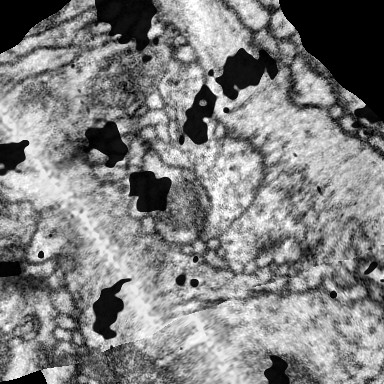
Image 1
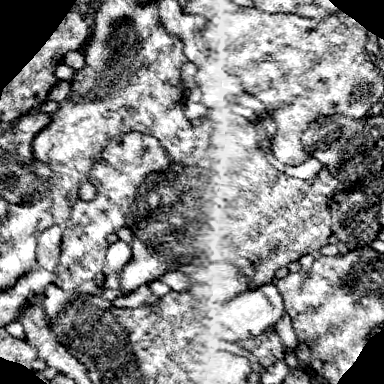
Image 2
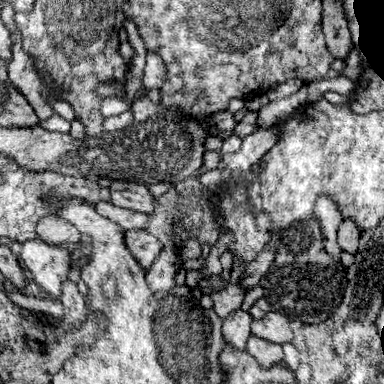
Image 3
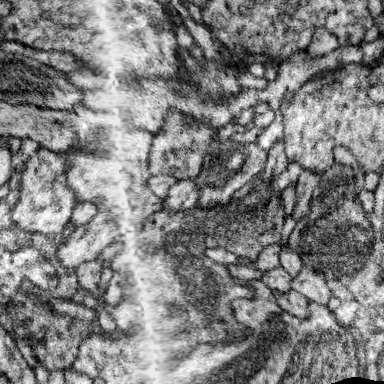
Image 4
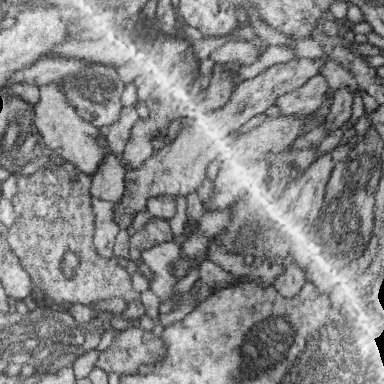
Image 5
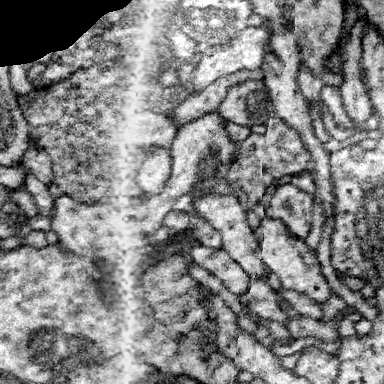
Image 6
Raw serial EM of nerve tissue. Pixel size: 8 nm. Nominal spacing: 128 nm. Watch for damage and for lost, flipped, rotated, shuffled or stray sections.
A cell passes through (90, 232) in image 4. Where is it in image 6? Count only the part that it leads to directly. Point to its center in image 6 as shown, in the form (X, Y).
(296, 267)

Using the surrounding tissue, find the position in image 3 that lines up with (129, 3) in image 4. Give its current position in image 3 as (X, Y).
(113, 61)

